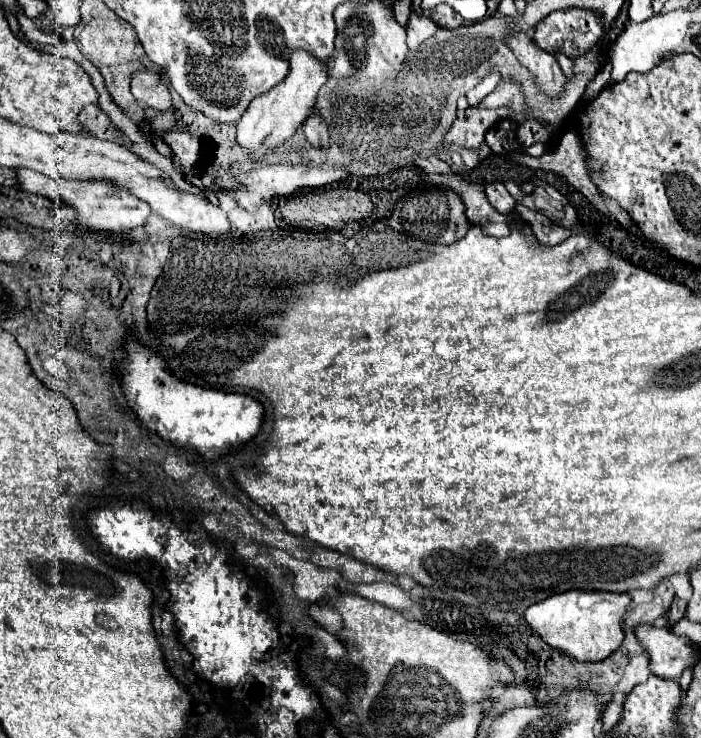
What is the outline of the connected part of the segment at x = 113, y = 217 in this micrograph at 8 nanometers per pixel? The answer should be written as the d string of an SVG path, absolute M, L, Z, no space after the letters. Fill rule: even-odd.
M17 170L19 186L27 192L37 196L47 196L55 202L67 202L77 210L77 224L85 228L95 230L107 230L107 232L129 232L133 228L139 228L145 224L147 216L151 214L149 205L125 189L111 186L107 182L79 182L79 180L53 180L43 174L37 174L33 170ZM35 186L35 190L31 190Z

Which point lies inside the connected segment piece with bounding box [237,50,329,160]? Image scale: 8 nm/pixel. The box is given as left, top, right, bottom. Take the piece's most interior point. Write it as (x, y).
(270, 119)

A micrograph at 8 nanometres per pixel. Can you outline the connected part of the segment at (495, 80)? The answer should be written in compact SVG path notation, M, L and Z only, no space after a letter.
M487 72L487 76L473 88L473 90L469 90L469 94L467 94L467 100L469 100L469 104L477 104L479 100L483 100L489 92L493 92L495 90L495 86L499 84L499 72Z

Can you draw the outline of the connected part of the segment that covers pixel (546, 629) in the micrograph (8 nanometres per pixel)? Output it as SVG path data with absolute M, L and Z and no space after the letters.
M569 590L569 592L561 592L555 594L543 602L537 602L535 606L529 606L525 610L525 620L527 624L553 648L569 654L571 658L579 660L579 662L597 662L607 658L611 652L615 652L621 642L623 642L623 616L627 612L631 604L631 596L627 592L619 594L619 592L605 592L605 590Z

